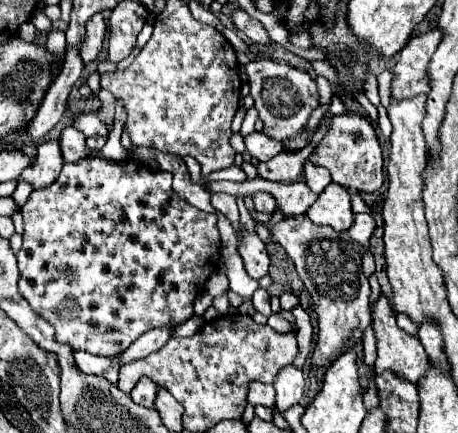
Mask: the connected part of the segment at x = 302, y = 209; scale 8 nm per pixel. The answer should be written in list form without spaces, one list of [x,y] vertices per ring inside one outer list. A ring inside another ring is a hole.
[[[257,178],[257,180],[247,180],[239,184],[239,194],[251,194],[257,190],[271,192],[277,200],[277,210],[285,218],[305,214],[313,204],[313,200],[317,200],[317,194],[313,194],[305,182],[281,184],[281,182],[269,182],[269,180]]]

